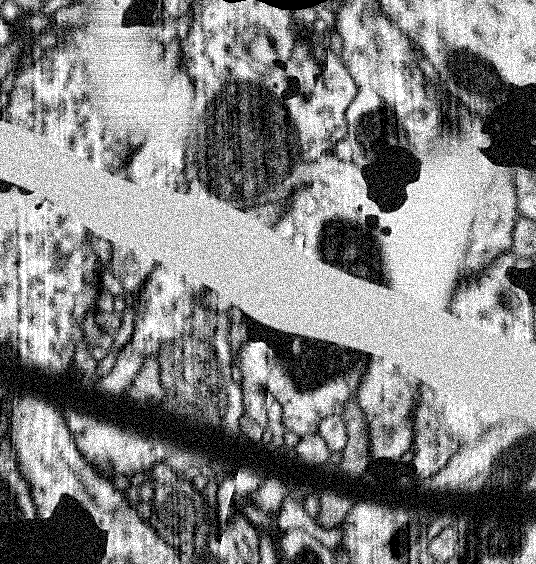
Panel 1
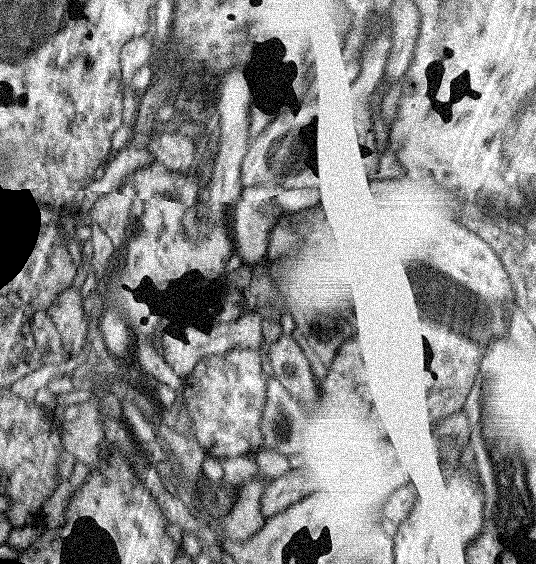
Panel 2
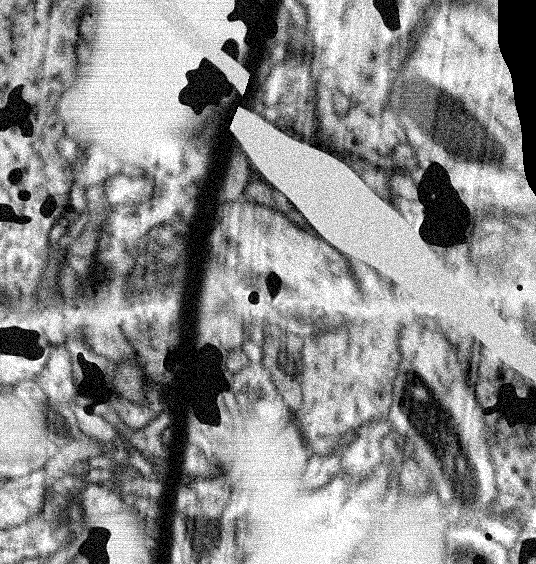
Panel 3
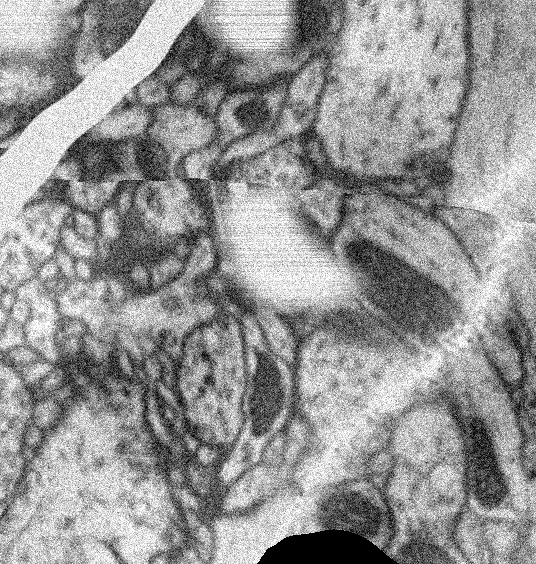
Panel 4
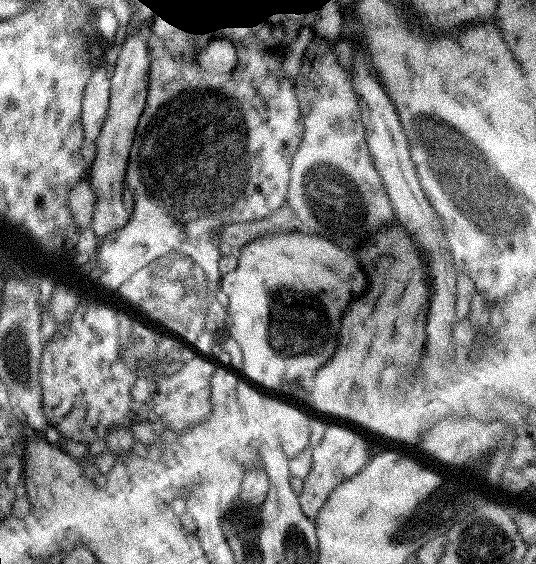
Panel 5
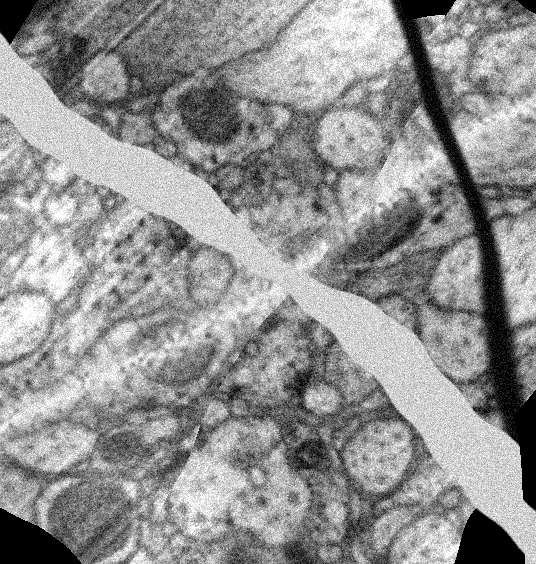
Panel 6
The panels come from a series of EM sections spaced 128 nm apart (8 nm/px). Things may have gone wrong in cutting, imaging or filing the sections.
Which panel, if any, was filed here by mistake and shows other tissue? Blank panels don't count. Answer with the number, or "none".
6

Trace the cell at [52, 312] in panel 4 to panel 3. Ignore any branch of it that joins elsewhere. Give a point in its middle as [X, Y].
[56, 381]

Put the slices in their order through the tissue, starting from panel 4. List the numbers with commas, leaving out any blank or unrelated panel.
4, 2, 3, 5, 1

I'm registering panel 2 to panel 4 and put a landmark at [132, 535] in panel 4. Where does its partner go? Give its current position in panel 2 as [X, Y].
[146, 555]

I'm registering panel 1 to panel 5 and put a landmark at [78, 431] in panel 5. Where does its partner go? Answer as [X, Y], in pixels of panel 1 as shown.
[107, 453]

